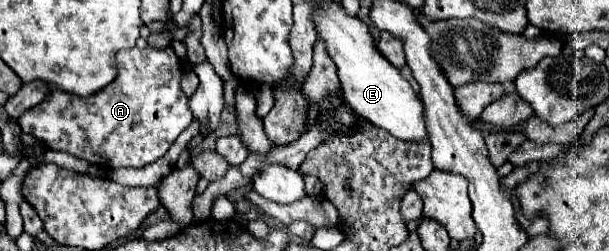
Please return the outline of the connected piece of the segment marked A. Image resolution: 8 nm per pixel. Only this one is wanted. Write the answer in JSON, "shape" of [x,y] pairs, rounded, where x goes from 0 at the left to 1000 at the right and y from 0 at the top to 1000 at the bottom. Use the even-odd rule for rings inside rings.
{"shape":[[[212,191],[192,207],[192,311],[153,382],[120,382],[100,359],[84,359],[74,406],[41,446],[28,486],[41,534],[57,542],[80,598],[100,598],[149,653],[176,653],[182,669],[195,661],[241,661],[274,614],[287,550],[317,486],[310,446],[307,382],[297,367],[300,263],[284,191]]]}

